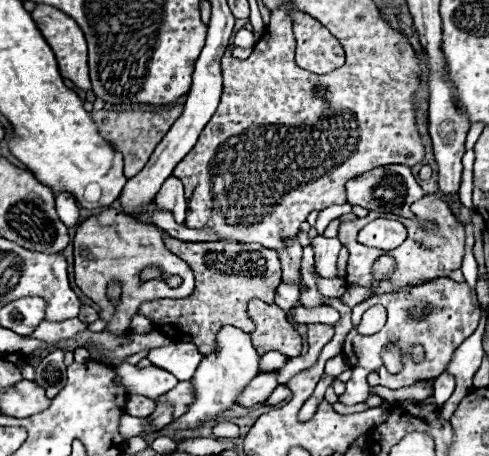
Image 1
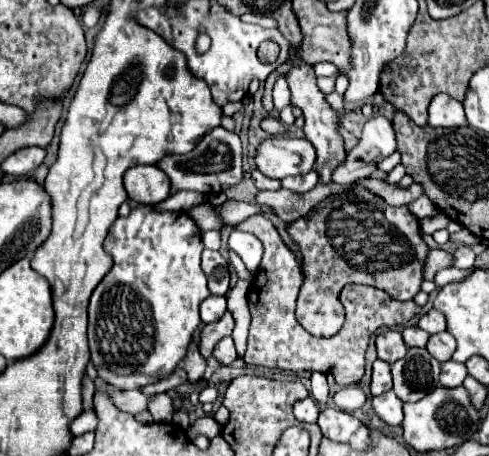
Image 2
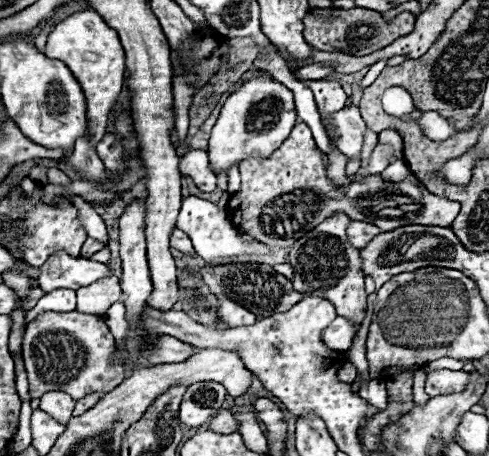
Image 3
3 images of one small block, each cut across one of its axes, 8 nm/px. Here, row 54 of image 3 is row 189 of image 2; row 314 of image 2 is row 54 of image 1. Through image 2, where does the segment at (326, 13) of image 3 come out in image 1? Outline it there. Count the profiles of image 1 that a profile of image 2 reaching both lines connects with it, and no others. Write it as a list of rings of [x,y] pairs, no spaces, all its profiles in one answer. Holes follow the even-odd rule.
[[[292,14],[298,40],[296,64],[308,72],[324,74],[342,66],[342,46],[324,26],[308,14]]]

